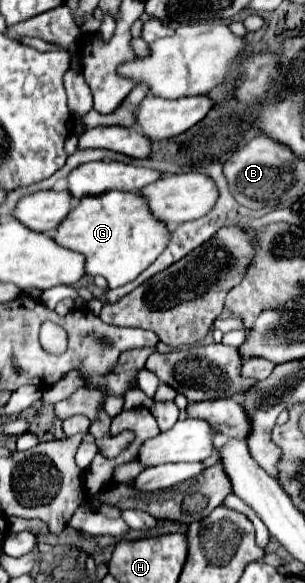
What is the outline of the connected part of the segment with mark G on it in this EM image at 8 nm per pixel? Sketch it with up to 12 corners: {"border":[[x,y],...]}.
{"border":[[140,194],[82,198],[54,240],[108,288],[164,252],[168,226]]}

